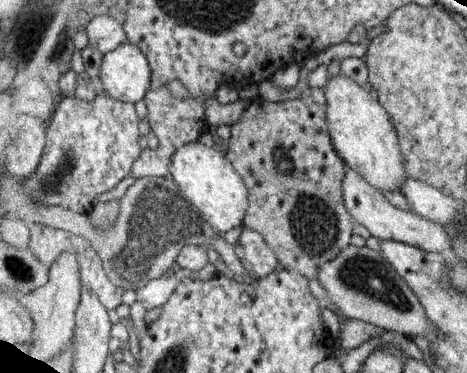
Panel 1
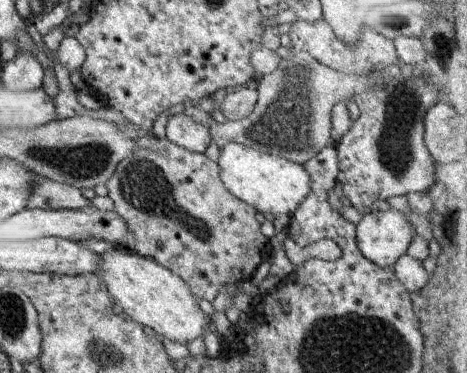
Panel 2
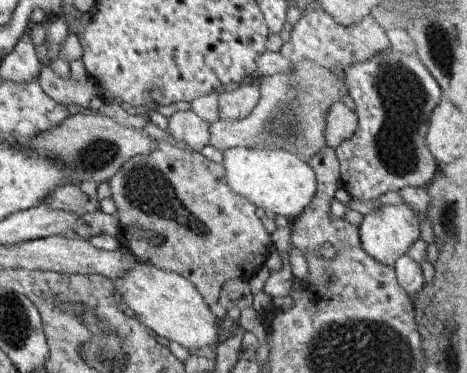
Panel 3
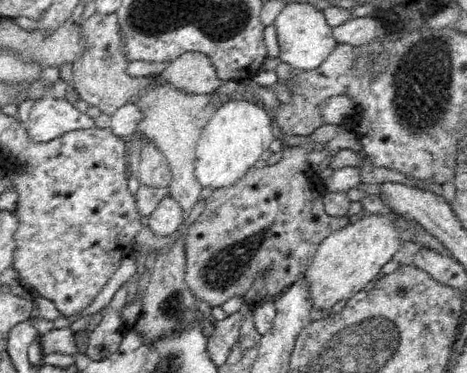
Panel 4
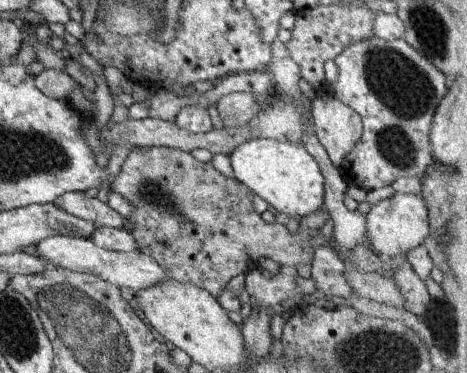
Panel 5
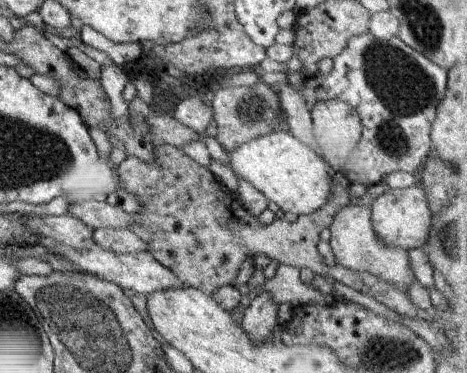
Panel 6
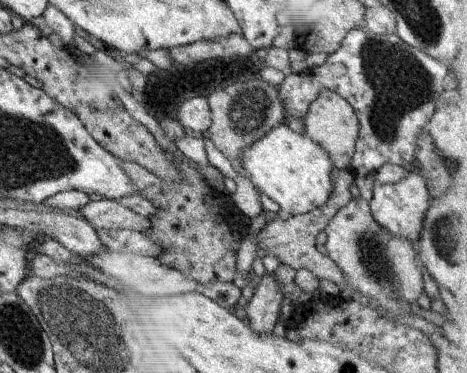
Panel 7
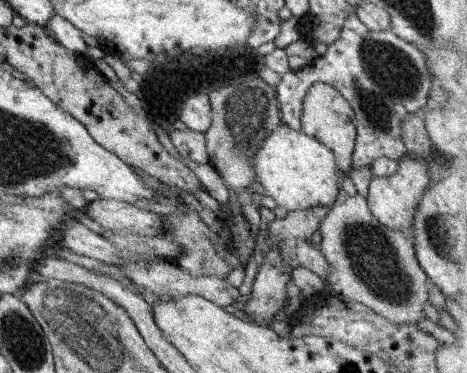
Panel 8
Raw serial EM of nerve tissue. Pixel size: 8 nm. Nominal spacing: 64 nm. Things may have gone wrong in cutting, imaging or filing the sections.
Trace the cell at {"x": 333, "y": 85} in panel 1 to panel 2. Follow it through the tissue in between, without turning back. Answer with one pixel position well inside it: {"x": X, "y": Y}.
{"x": 151, "y": 295}

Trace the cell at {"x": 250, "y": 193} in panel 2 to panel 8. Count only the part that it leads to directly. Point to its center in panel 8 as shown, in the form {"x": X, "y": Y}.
{"x": 300, "y": 173}

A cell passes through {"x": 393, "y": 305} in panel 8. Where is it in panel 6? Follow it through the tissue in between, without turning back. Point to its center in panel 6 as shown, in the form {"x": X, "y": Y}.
{"x": 353, "y": 242}

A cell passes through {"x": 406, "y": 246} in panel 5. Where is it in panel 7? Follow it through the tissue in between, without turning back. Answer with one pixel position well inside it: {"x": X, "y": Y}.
{"x": 400, "y": 209}

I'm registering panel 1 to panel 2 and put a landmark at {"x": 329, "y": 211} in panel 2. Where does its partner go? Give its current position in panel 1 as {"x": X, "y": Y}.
{"x": 158, "y": 123}

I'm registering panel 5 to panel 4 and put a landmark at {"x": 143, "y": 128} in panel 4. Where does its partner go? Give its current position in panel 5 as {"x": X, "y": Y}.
{"x": 275, "y": 87}

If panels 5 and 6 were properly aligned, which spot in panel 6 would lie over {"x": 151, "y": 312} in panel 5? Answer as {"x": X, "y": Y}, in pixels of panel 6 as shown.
{"x": 151, "y": 312}

